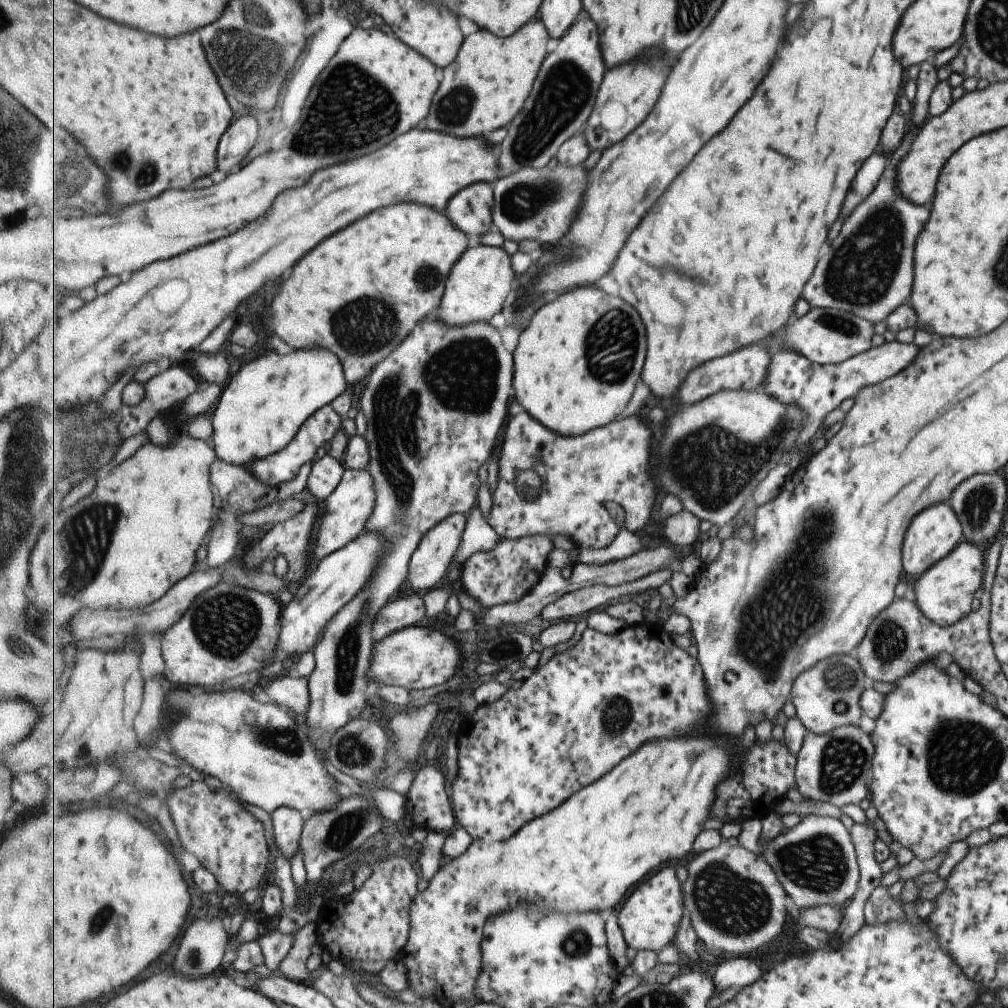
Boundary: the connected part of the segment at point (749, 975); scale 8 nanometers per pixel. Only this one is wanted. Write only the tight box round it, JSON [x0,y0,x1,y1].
[713,955,763,992]

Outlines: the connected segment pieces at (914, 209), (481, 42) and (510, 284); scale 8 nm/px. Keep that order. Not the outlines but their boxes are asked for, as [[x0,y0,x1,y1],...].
[[804,61,937,325],[427,17,551,138],[433,245,515,326]]

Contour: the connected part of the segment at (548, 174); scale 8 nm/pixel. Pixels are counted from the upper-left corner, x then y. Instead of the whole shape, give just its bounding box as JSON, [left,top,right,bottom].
[493,160,589,246]

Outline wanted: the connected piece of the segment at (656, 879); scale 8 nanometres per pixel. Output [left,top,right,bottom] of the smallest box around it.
[619,868,686,953]

